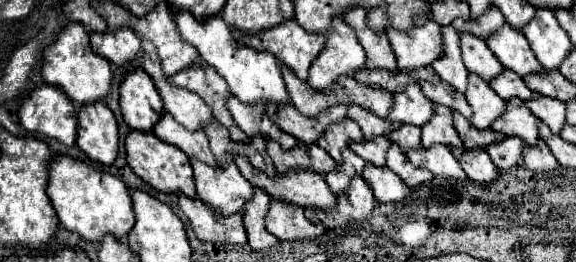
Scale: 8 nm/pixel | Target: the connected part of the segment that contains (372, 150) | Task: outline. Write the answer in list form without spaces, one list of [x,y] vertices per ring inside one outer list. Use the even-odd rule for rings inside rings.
[[[378,135],[370,141],[362,141],[362,143],[350,143],[350,149],[354,153],[358,153],[364,161],[374,163],[378,167],[386,165],[386,147],[390,147],[390,141],[384,135]]]

